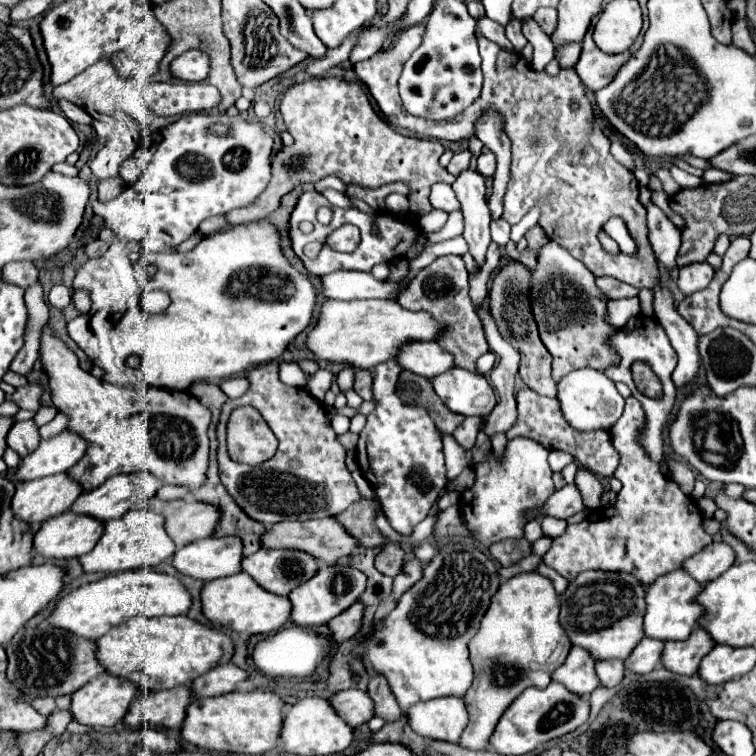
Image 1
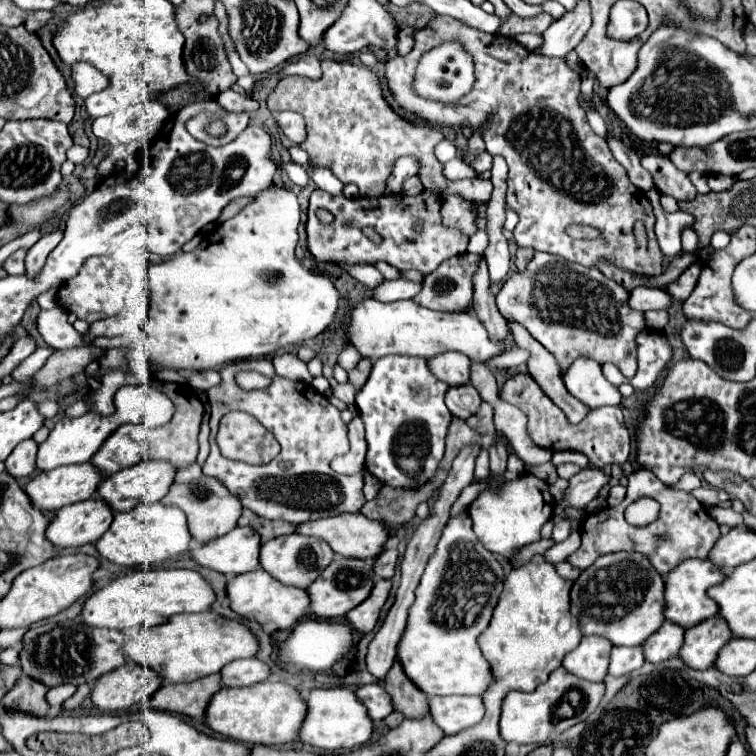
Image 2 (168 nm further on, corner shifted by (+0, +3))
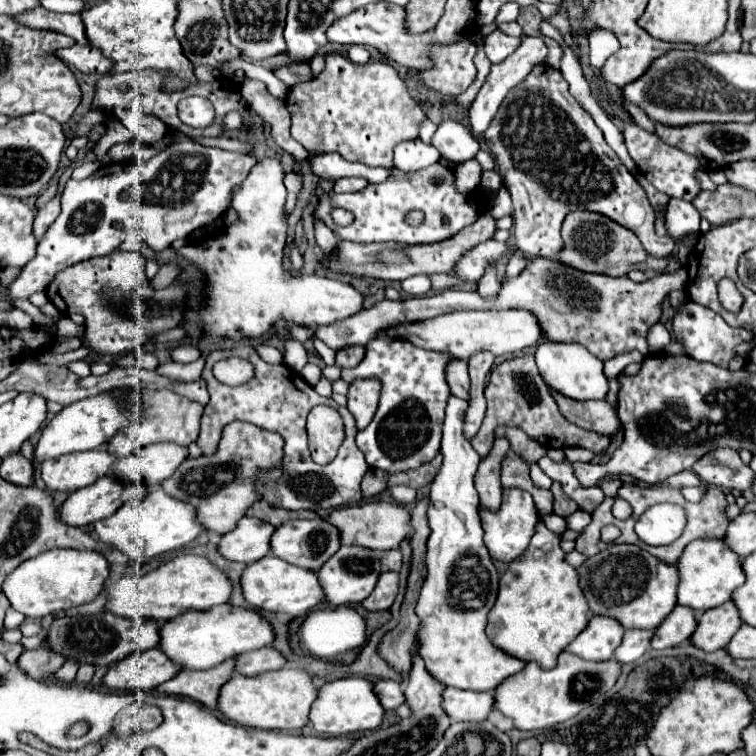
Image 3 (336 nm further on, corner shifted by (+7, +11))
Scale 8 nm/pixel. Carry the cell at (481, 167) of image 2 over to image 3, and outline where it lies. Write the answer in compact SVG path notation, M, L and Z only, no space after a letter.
M441 121L437 125L435 135L431 137L431 145L439 149L439 153L455 163L469 161L479 151L479 141L459 121Z

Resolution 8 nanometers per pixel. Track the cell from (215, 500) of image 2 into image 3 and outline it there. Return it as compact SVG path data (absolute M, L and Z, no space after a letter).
M233 421L223 429L223 437L217 453L187 459L161 487L175 499L193 505L199 513L199 521L207 531L229 533L237 527L237 521L245 517L245 511L261 499L257 493L257 477L261 471L271 471L283 463L283 437L279 433L261 429L251 423Z

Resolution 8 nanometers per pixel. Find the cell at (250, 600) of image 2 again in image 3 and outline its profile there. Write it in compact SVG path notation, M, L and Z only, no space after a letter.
M267 555L267 557L255 561L253 565L249 565L243 571L241 585L243 585L243 595L251 605L265 609L265 611L289 613L293 617L307 615L319 603L325 601L323 589L321 589L321 583L317 581L315 571L307 571L307 569L301 569L301 567L289 565L287 561L277 559L275 555Z

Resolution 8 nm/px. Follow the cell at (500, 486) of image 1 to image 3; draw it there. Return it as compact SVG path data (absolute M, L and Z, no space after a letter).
M503 489L501 509L495 513L479 511L479 515L481 515L483 531L485 531L485 547L489 549L489 555L493 559L503 561L503 563L511 563L517 557L521 557L521 553L525 553L529 539L535 533L535 523L539 521L533 497L521 489Z

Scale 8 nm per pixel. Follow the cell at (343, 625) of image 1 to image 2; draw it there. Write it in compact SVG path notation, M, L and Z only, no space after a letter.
M376 579L374 583L374 589L372 593L368 595L368 601L362 601L356 609L348 611L346 619L348 623L360 631L360 633L368 633L374 629L376 621L378 621L378 615L380 615L380 609L384 605L384 601L388 599L388 591L390 591L390 581L388 579Z

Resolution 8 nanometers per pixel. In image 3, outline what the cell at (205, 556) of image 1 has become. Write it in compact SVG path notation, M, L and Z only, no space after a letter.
M243 517L237 523L237 529L223 535L223 539L219 541L219 551L229 561L253 563L269 555L269 541L273 531L275 527L271 523L265 523L257 517Z

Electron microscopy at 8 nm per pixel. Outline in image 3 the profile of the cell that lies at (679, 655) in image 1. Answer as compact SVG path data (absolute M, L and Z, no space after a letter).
M733 601L713 607L699 617L697 629L691 635L691 643L703 651L717 651L727 647L733 633L741 627L741 615Z

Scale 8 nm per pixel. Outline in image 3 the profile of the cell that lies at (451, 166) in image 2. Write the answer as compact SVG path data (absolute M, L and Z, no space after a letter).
M483 171L481 187L489 189L489 191L497 191L501 185L503 185L503 179L501 179L501 175L497 171Z

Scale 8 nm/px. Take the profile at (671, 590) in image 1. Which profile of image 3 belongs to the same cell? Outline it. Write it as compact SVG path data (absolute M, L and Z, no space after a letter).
M697 539L693 543L689 543L677 563L681 581L679 581L679 605L687 605L693 607L697 611L705 611L705 609L713 609L719 607L721 603L731 599L731 593L745 583L745 573L741 569L741 557L725 543L725 539Z

